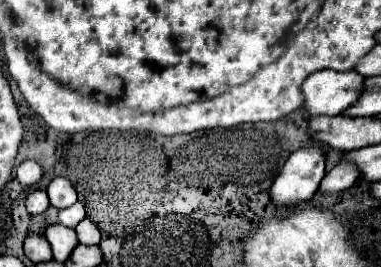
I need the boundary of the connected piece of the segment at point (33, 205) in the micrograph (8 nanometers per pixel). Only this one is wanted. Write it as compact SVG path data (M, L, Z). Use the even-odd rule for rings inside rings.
M35 190L27 196L27 210L29 214L41 214L49 208L49 198L45 190Z

